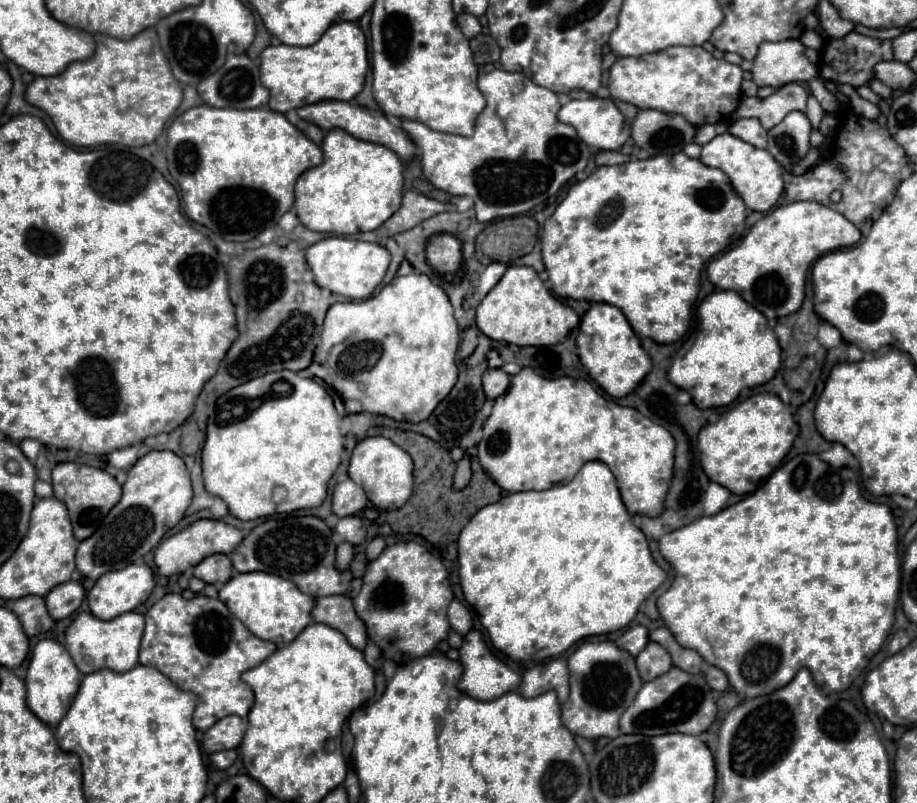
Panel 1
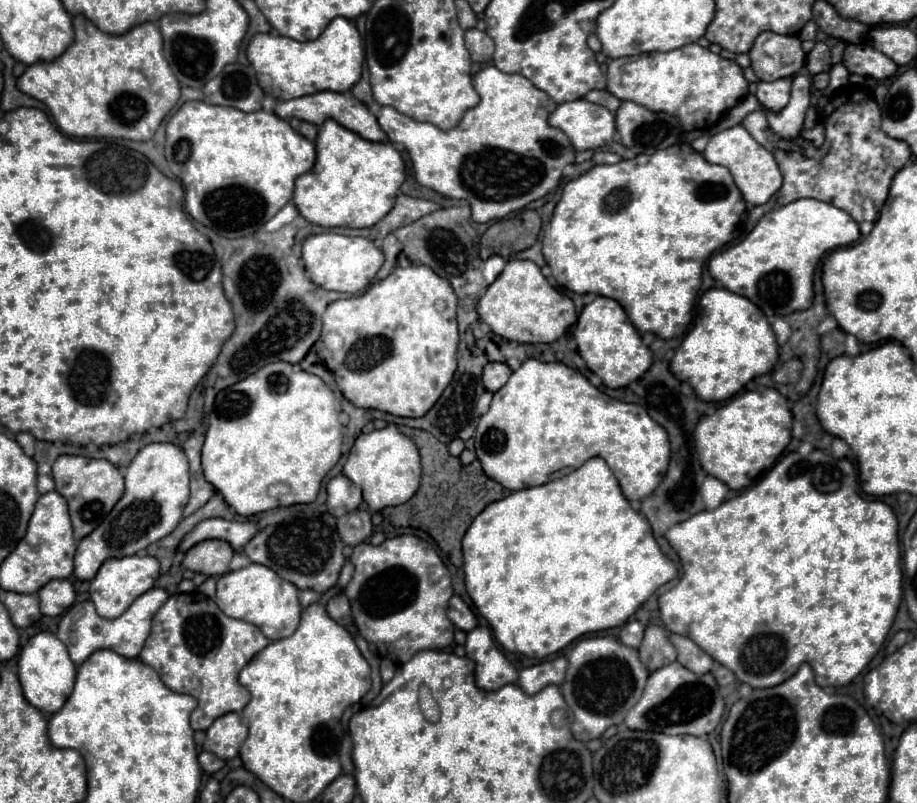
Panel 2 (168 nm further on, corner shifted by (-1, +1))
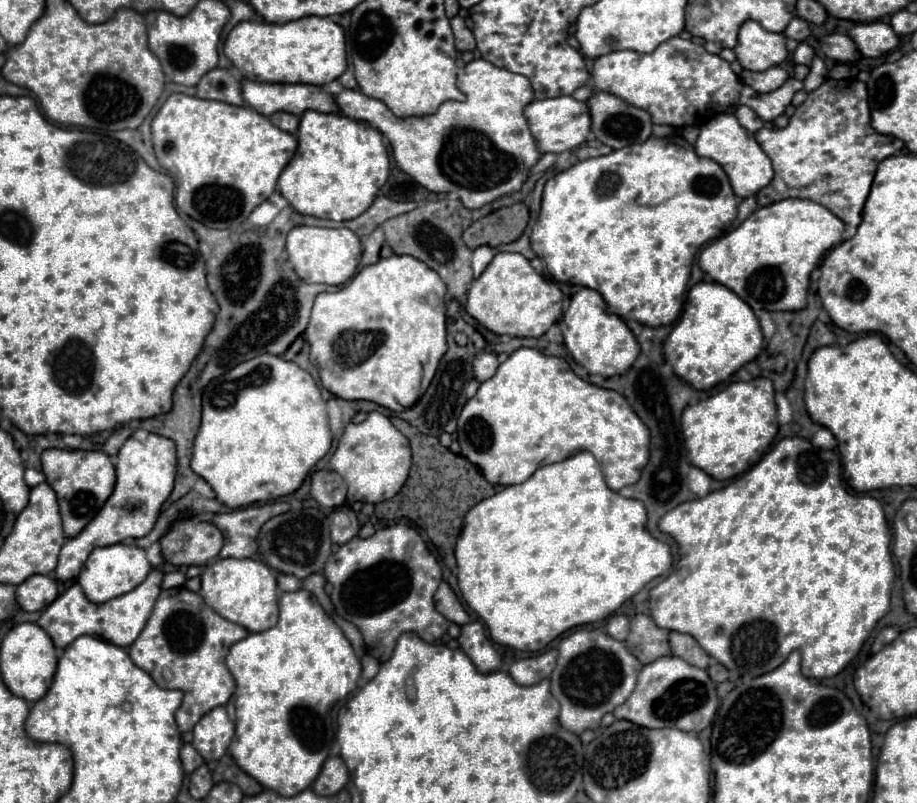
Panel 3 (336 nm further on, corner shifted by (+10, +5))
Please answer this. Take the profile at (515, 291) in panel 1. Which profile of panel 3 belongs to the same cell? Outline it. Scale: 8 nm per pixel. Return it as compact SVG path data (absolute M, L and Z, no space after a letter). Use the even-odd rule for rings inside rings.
M497 253L481 277L473 279L465 310L497 335L541 337L561 317L563 293L555 281L540 275L521 253Z

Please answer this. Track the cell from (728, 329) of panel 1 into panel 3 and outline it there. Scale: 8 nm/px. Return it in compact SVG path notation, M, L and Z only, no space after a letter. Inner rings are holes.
M701 281L689 289L683 315L669 333L663 355L681 379L703 391L729 379L741 365L755 359L761 347L763 333L749 305L725 285Z

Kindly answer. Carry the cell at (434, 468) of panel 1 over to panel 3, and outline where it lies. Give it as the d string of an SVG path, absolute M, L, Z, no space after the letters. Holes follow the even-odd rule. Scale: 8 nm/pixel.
M391 417L393 425L409 439L411 449L413 449L413 465L409 471L409 479L403 485L401 493L397 493L397 497L377 503L375 505L375 515L379 519L401 519L407 517L413 523L417 523L427 535L429 539L435 543L435 547L441 547L441 557L443 563L449 569L455 569L455 541L457 535L461 531L463 525L463 517L465 513L479 501L483 501L485 497L495 495L495 489L489 481L485 481L485 477L481 475L481 481L477 481L477 467L467 461L461 455L453 455L447 447L443 447L439 443L437 437L425 437L423 433L417 433L417 429L413 429L413 425L409 425L407 421L399 419L399 417Z

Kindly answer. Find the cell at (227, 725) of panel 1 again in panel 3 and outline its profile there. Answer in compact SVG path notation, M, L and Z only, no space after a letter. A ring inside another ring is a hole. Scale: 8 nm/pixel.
M215 707L193 729L191 745L201 753L205 761L221 759L233 739L235 723L227 717L225 707Z

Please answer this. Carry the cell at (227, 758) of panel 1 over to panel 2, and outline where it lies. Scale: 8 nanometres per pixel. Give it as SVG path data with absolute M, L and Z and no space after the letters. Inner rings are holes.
M202 751L200 755L198 755L198 761L200 761L200 765L202 765L202 769L206 771L206 773L216 773L218 769L222 769L224 767L224 759L220 759L220 757L216 757L214 753L208 753L208 751Z

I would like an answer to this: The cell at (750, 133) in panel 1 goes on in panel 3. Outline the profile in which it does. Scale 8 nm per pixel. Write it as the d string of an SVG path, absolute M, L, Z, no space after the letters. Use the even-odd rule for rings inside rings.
M739 105L737 109L735 109L735 117L737 117L737 121L747 129L747 131L751 131L751 133L757 133L757 129L761 129L763 127L763 121L753 113L753 109L749 109L747 105Z

